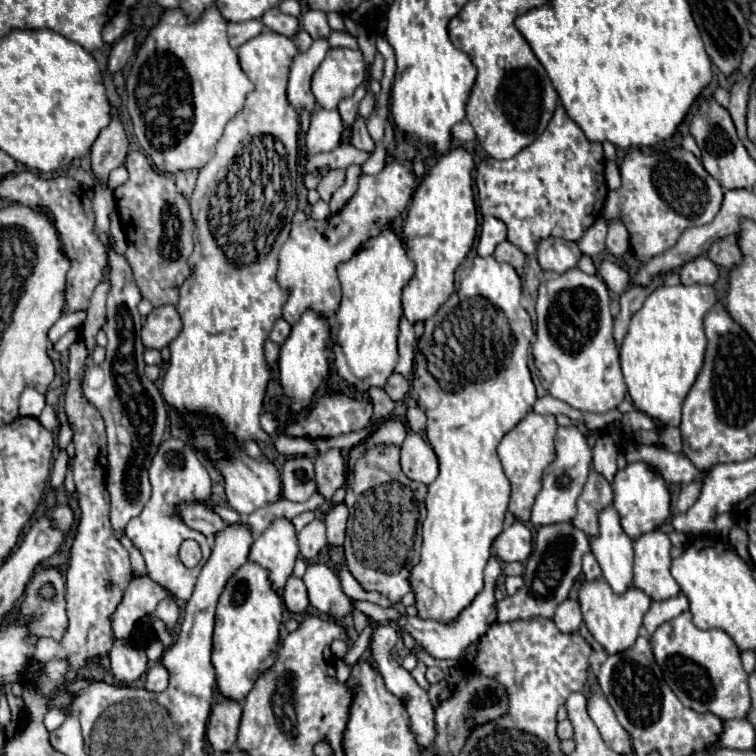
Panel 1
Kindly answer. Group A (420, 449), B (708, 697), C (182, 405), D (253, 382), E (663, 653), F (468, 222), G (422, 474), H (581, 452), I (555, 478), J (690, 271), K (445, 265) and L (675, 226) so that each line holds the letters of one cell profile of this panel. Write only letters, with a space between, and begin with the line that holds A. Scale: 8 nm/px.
A G
B E
C D
F K
H I
J
L

